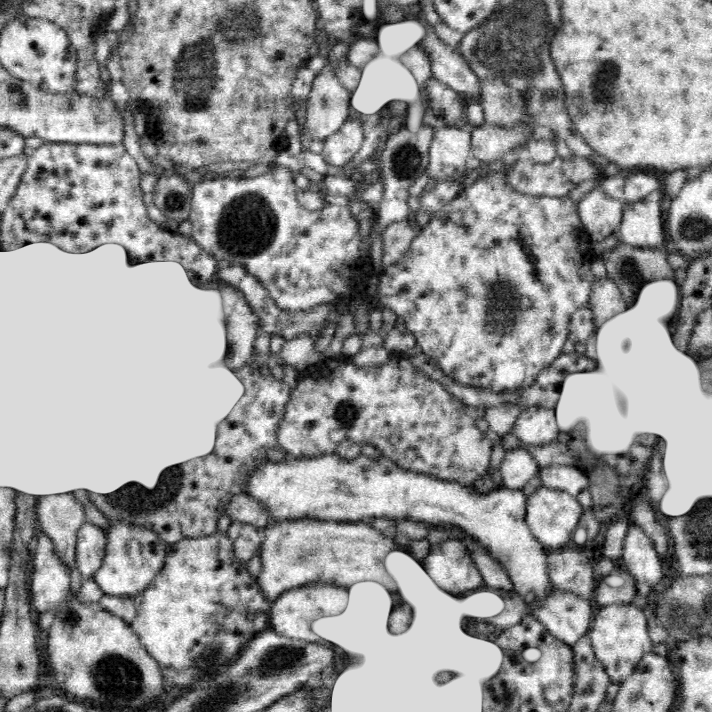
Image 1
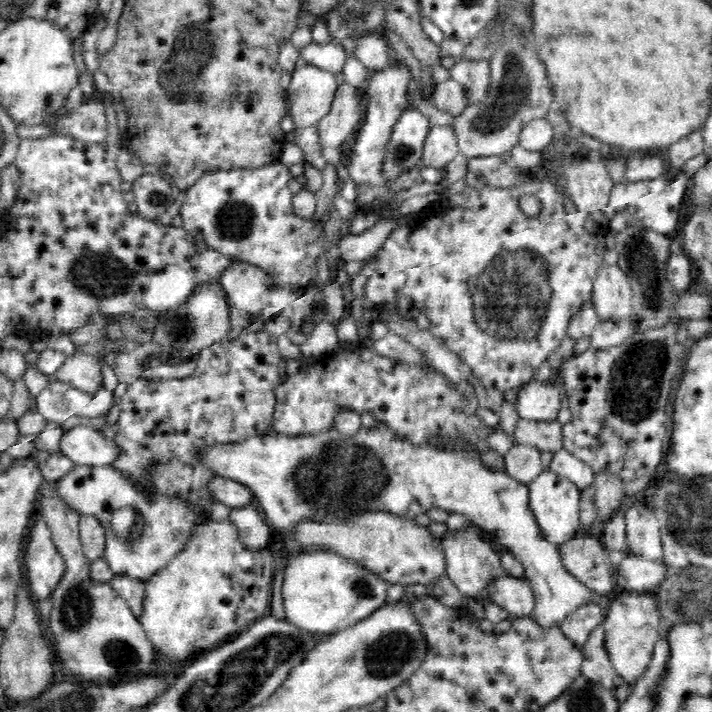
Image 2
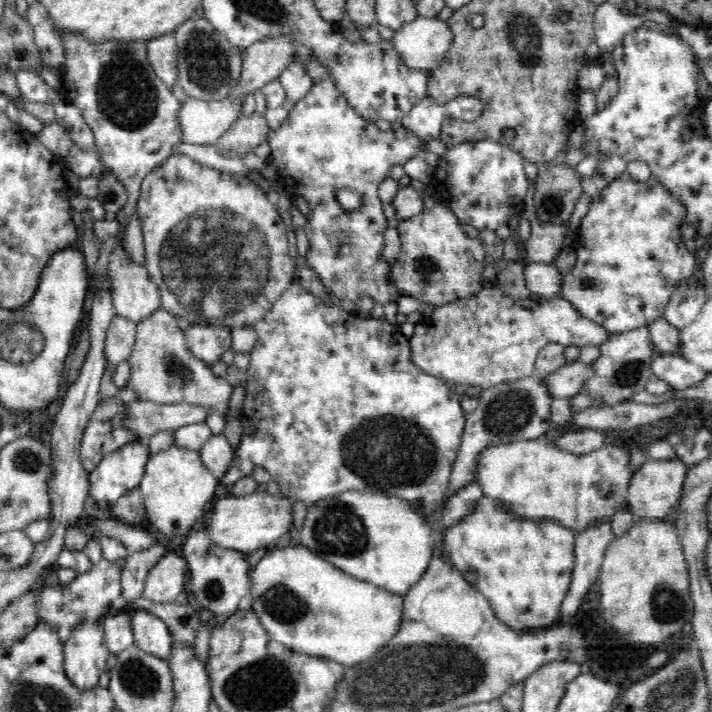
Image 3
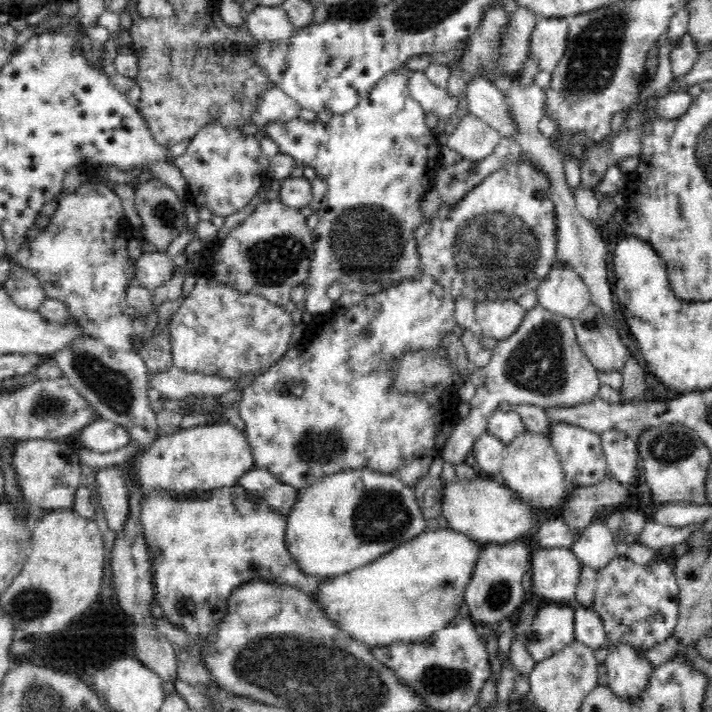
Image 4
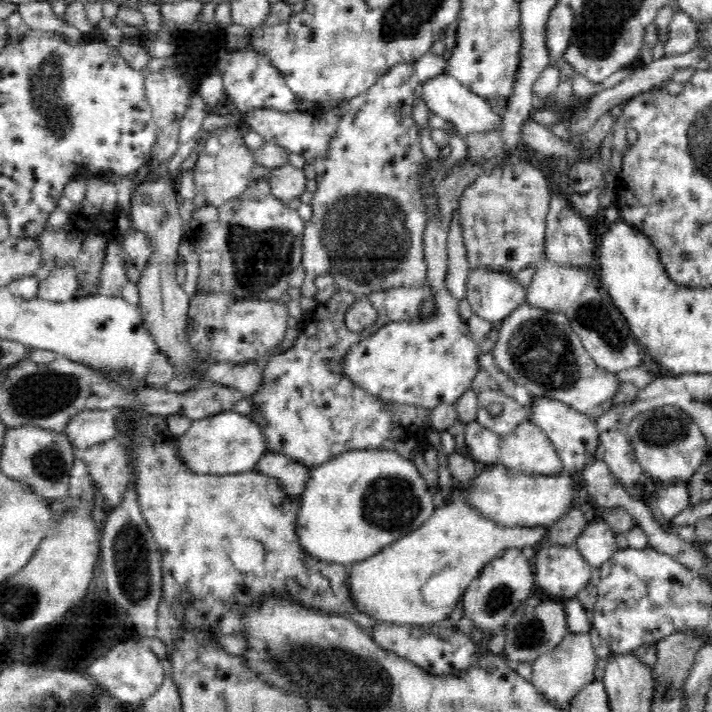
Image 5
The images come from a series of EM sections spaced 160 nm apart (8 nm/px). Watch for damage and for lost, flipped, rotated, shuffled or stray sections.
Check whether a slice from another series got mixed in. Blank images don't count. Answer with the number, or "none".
none

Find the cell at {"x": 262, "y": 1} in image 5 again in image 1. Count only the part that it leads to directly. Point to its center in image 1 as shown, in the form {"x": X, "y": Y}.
{"x": 328, "y": 104}

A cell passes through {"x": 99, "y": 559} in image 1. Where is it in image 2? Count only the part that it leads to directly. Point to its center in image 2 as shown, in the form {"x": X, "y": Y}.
{"x": 93, "y": 536}

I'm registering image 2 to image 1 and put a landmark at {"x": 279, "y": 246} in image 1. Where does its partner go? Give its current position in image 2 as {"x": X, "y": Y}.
{"x": 269, "y": 250}

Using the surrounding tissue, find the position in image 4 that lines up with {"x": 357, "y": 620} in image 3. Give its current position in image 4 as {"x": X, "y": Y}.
{"x": 354, "y": 620}

